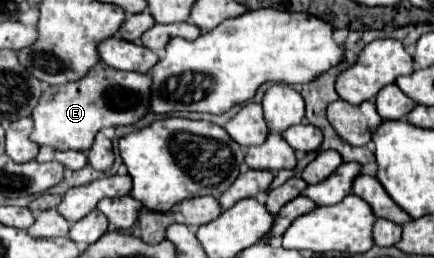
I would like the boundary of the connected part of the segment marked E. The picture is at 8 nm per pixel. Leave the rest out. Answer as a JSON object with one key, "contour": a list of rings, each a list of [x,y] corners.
{"contour":[[[96,63],[82,79],[48,87],[32,111],[34,129],[30,139],[36,145],[48,145],[58,151],[88,151],[96,133],[102,127],[132,125],[148,113],[150,77],[142,73],[128,73]]]}

